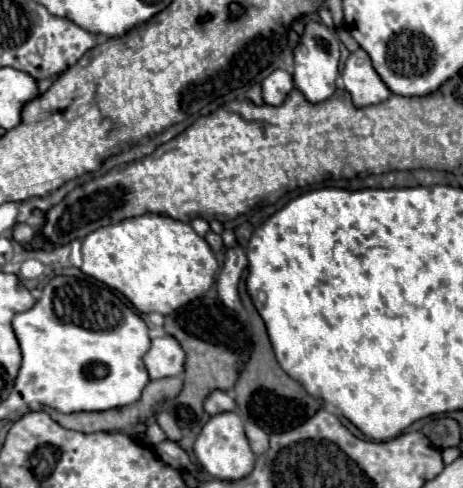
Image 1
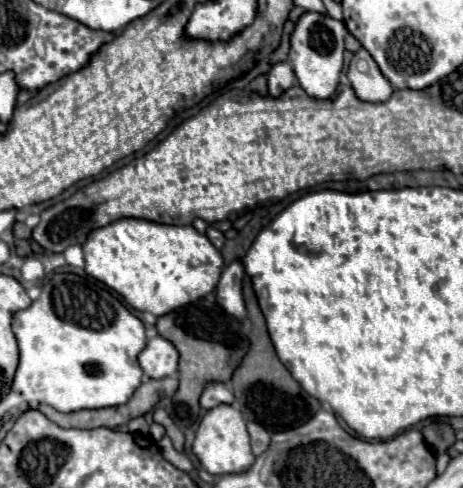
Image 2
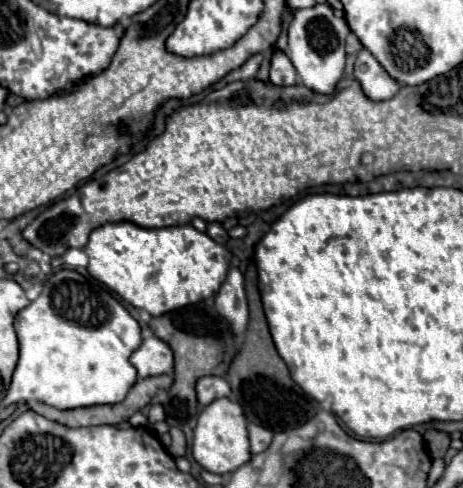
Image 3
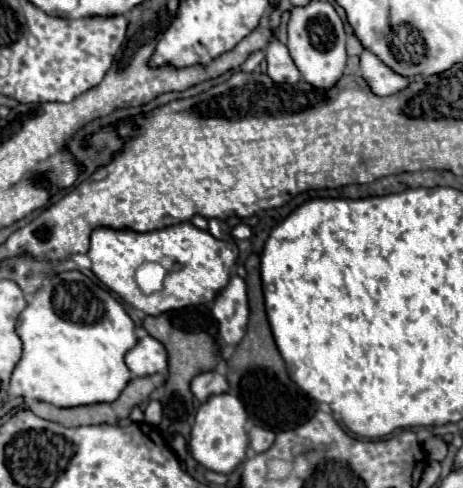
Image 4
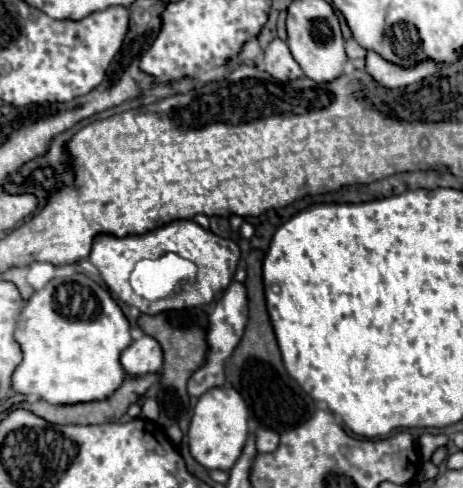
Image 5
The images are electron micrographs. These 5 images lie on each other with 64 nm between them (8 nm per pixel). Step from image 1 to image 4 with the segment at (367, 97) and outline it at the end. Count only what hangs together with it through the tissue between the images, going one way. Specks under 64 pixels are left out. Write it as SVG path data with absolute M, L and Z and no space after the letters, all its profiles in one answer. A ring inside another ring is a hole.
M370 50L362 52L362 56L360 56L360 70L362 70L362 76L368 80L372 92L378 94L378 96L396 94L396 92L404 90L410 82L414 82L414 78L400 76L398 72L392 72L392 68L388 68Z

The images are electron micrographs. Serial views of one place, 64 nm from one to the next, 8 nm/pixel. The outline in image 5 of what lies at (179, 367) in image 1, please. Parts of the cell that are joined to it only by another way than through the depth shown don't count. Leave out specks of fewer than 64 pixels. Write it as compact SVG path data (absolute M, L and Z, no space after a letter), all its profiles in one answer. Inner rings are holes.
M142 336L122 350L120 364L130 376L158 372L162 368L162 348L152 336Z

